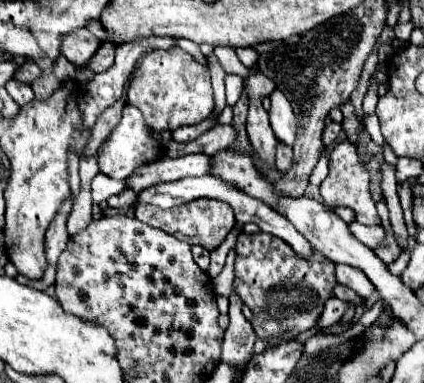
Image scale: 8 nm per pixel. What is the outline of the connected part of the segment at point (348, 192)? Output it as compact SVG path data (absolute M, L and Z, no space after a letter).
M349 141L335 145L335 149L329 157L329 175L321 183L321 197L323 197L323 203L331 209L335 209L339 205L351 207L357 213L357 221L363 225L381 225L381 219L375 209L375 201L369 193L369 173L365 169L365 165L361 163L361 159L357 157L355 145Z

